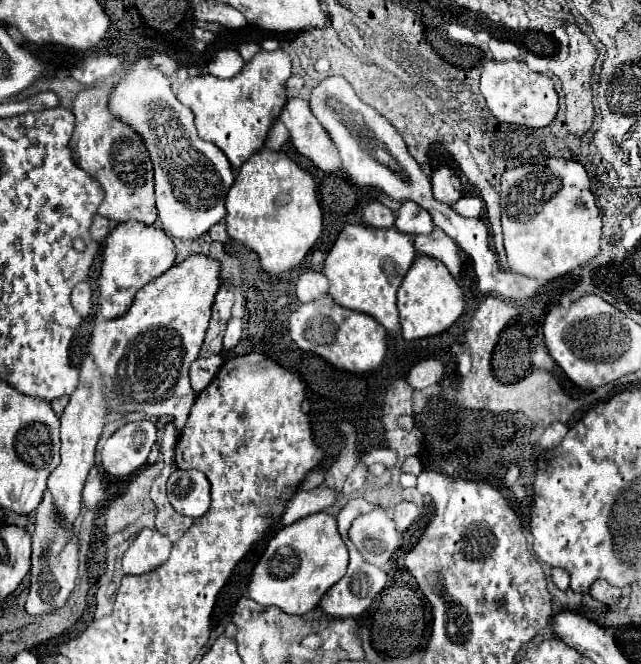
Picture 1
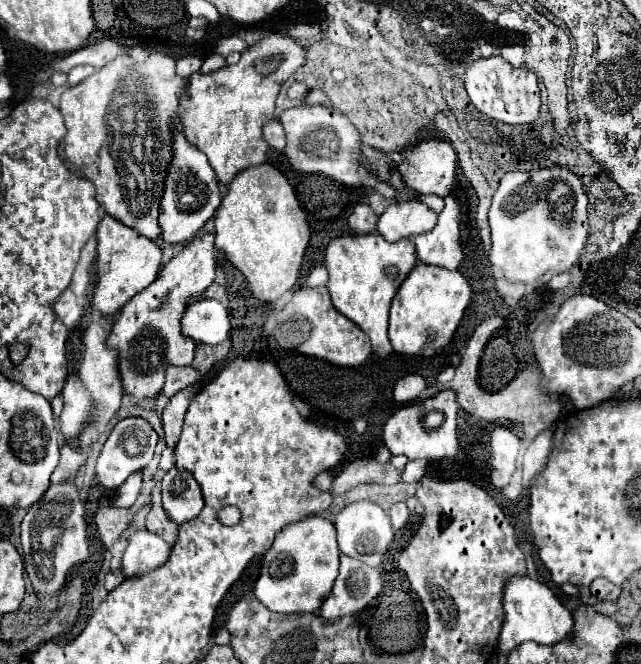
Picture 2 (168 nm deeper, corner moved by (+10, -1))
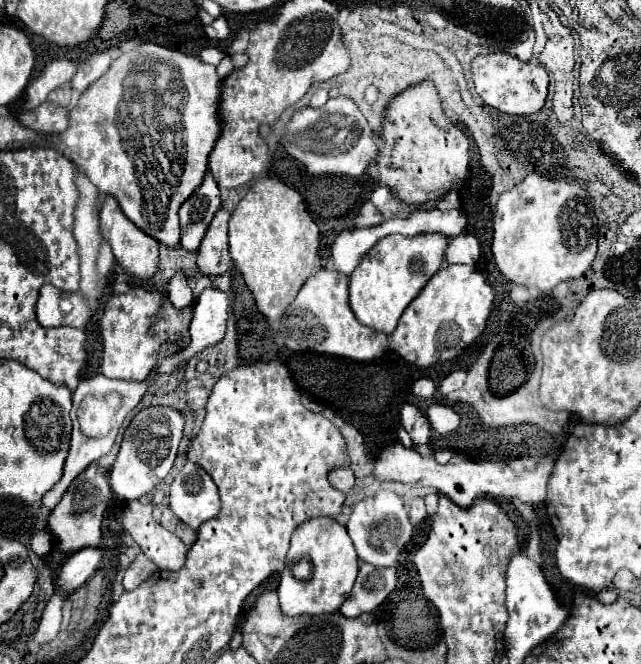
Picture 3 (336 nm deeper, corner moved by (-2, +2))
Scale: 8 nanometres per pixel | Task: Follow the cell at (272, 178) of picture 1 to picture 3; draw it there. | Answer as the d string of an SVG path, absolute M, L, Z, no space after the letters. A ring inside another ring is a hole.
M260 179L250 191L230 217L230 257L252 291L256 307L262 309L268 323L274 323L320 265L318 225L308 215L300 193L280 179Z

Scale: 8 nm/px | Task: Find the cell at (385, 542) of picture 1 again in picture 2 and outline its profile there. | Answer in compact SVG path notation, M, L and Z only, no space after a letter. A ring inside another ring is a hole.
M360 500L360 502L352 502L348 504L338 516L336 516L336 532L338 532L338 546L340 552L352 558L362 560L368 566L378 566L382 562L382 556L388 548L388 544L394 538L392 532L392 524L388 514L374 502L368 500Z

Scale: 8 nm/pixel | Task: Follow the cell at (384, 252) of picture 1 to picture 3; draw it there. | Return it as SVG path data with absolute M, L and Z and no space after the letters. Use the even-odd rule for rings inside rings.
M422 233L416 237L388 235L380 239L350 275L350 307L356 319L390 335L408 303L424 289L430 277L442 269L444 245L448 245L448 237L442 233Z

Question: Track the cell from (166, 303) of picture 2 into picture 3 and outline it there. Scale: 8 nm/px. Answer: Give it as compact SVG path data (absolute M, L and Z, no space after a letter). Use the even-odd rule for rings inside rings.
M220 207L206 231L206 237L202 239L198 249L198 269L204 275L224 275L230 267L228 219L230 211Z

